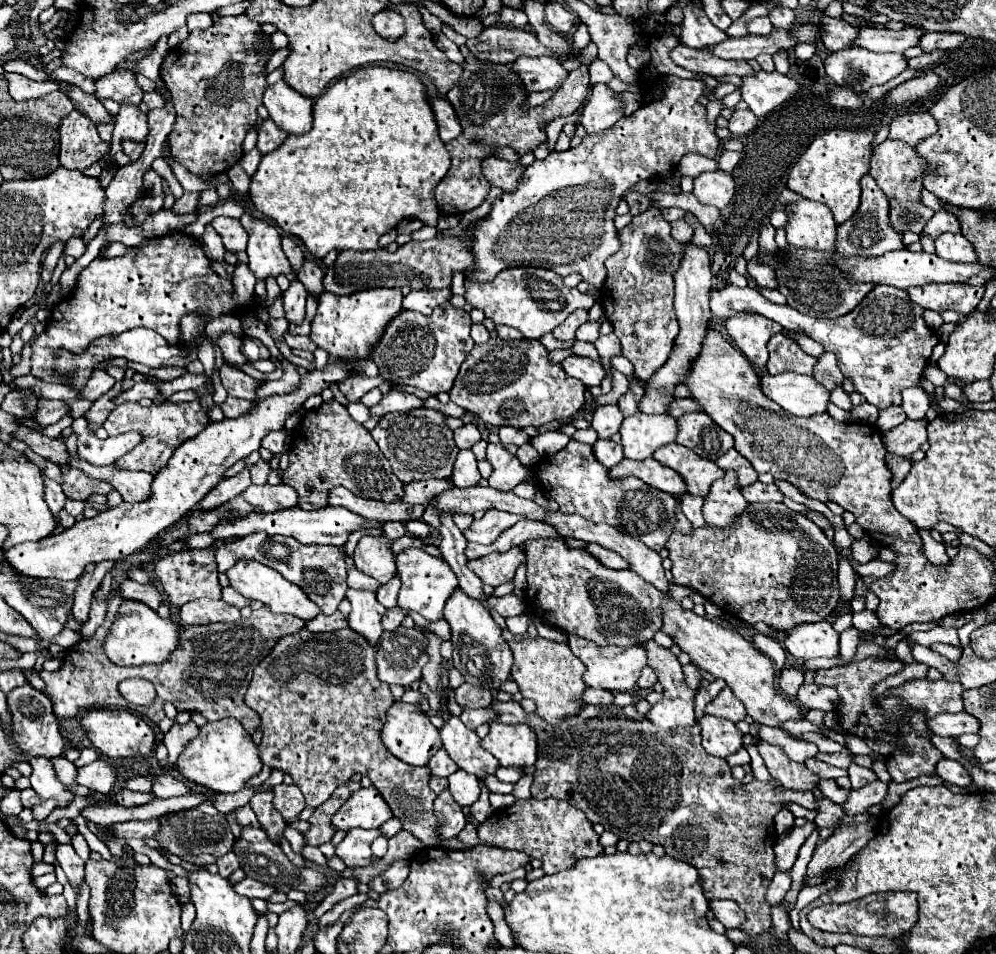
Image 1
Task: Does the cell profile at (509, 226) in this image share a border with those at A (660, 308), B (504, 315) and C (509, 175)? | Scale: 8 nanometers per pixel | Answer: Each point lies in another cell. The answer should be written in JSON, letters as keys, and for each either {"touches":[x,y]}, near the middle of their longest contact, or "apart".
{"A":{"touches":[607,257]},"B":{"touches":[516,266]},"C":{"touches":[516,184]}}

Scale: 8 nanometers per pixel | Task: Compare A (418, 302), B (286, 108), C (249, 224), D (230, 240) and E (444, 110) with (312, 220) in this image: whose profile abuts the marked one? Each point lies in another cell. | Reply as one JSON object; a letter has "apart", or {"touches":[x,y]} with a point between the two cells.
{"A":"apart","B":{"touches":[312,122]},"C":{"touches":[275,226]},"D":"apart","E":{"touches":[435,121]}}

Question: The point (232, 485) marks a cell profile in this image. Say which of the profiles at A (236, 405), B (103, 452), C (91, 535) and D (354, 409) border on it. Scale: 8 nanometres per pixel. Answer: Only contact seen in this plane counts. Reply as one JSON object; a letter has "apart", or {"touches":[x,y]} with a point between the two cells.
{"A":"apart","B":"apart","C":{"touches":[208,492]},"D":"apart"}

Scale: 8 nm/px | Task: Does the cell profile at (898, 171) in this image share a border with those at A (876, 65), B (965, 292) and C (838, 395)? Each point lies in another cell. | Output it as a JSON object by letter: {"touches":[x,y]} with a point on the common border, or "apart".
{"A":"apart","B":"apart","C":"apart"}

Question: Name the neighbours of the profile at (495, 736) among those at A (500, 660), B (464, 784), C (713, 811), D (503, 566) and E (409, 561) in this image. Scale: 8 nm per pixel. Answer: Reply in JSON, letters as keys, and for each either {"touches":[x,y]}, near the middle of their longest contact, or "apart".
{"A":"apart","B":"apart","C":{"touches":[526,725]},"D":"apart","E":"apart"}

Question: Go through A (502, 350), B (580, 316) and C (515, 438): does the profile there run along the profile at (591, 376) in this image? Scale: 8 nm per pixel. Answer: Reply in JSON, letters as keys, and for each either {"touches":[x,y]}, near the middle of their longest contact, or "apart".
{"A":{"touches":[571,375]},"B":"apart","C":"apart"}

